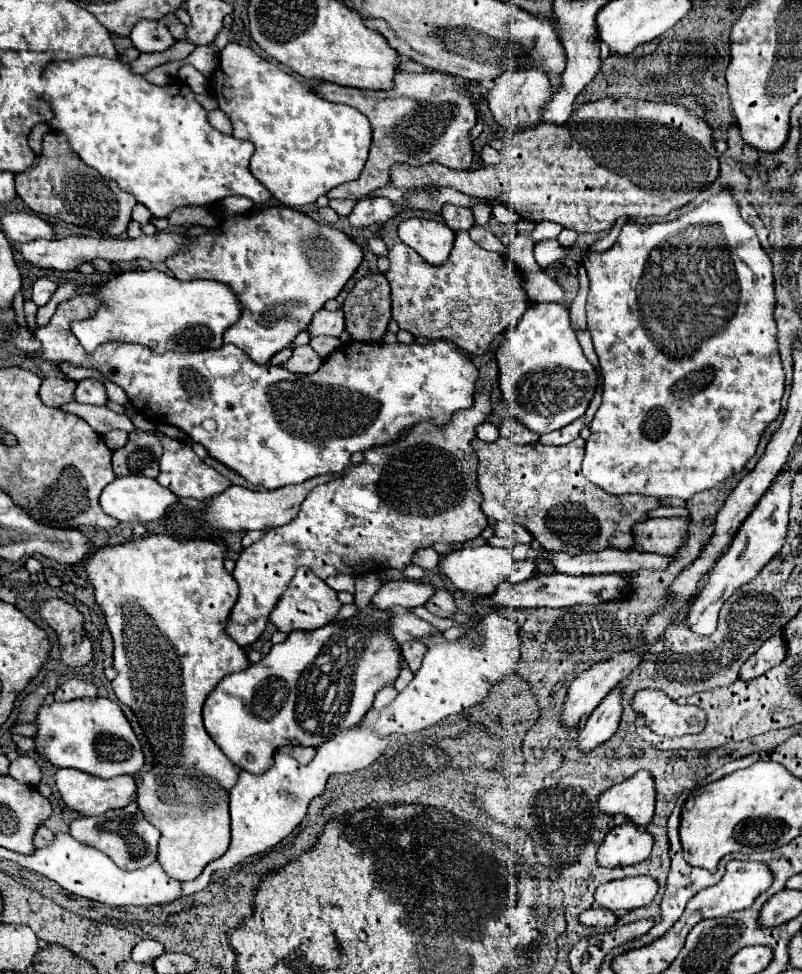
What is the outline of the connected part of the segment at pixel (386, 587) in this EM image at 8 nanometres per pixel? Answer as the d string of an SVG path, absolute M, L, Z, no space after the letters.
M390 580L390 582L384 582L382 588L374 594L372 604L382 610L394 608L394 606L412 610L416 606L424 606L434 592L436 592L436 586L428 582Z

